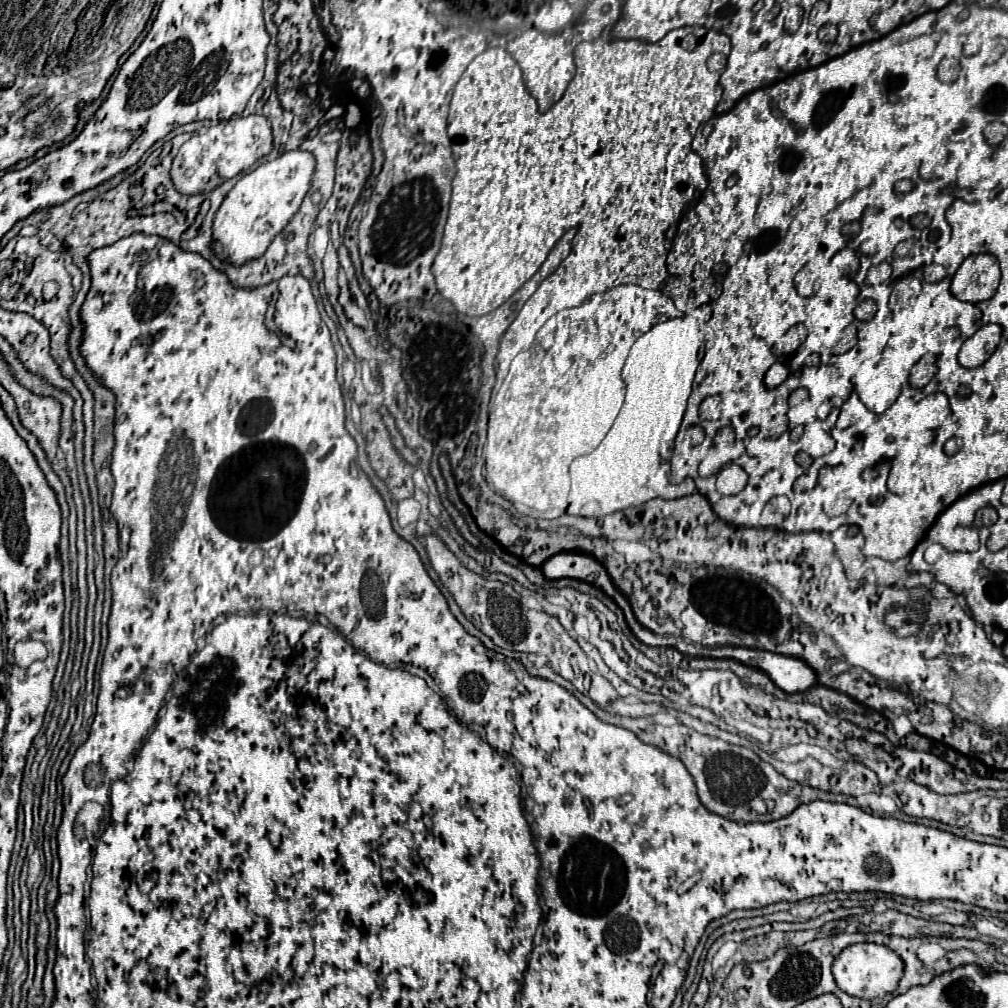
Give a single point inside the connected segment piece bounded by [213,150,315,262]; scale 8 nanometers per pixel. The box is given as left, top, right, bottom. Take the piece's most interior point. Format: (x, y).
(261, 203)

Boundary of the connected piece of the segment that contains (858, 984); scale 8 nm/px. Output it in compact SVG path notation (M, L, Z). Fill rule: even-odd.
M861 942L861 944L851 944L847 948L843 948L831 966L831 972L835 976L837 986L857 998L883 998L887 992L893 992L901 974L903 974L903 962L901 958L891 952L887 946L879 946L879 944L871 944L871 942Z

